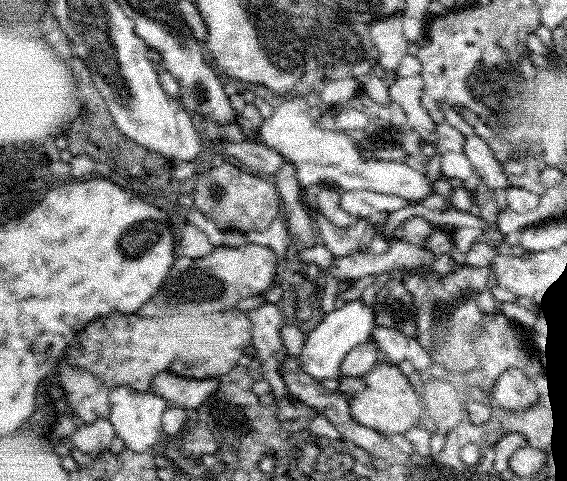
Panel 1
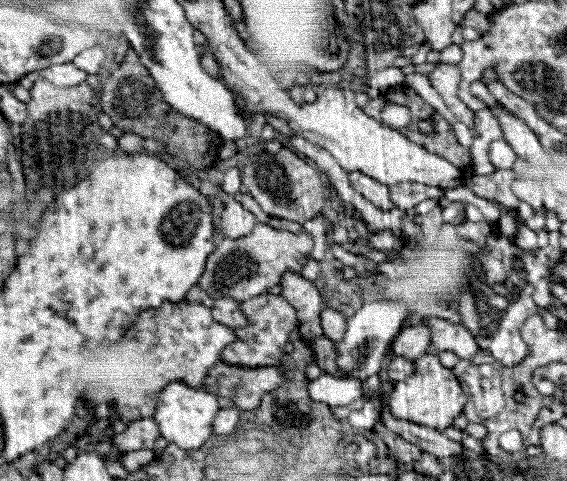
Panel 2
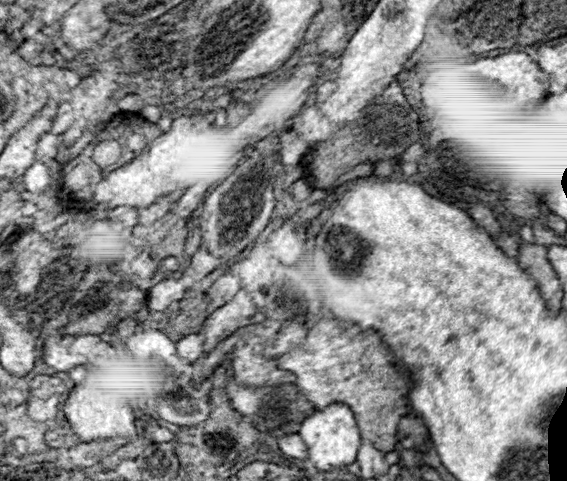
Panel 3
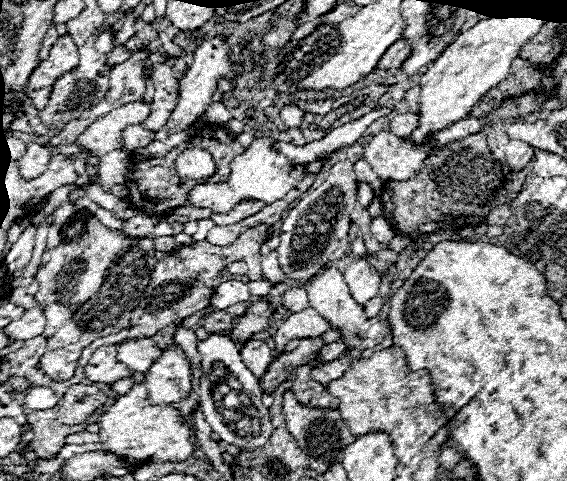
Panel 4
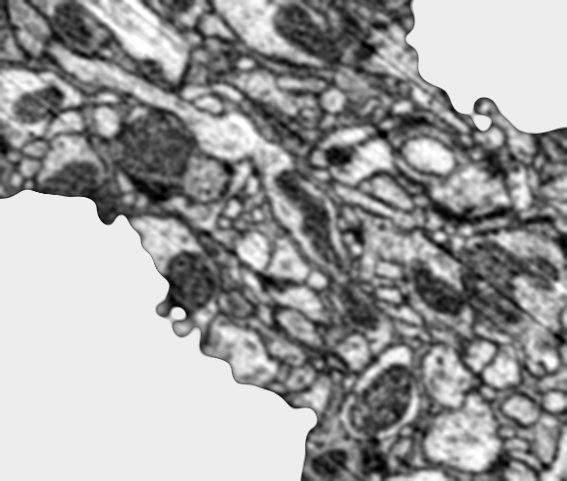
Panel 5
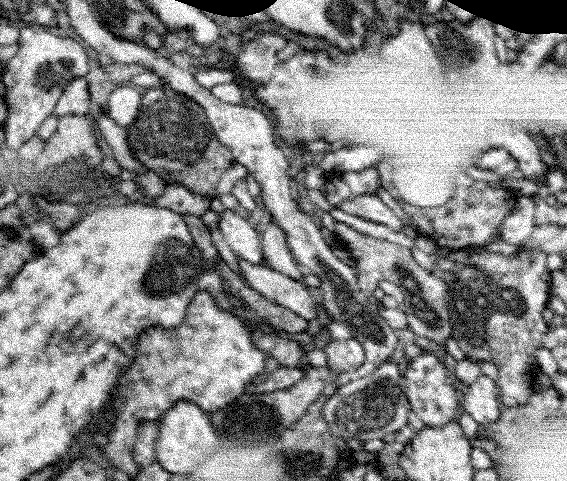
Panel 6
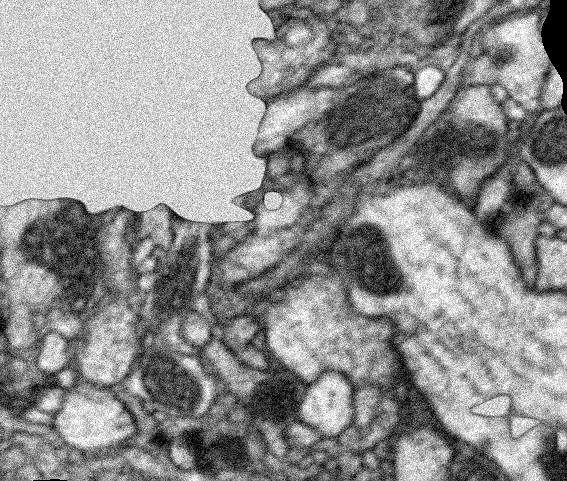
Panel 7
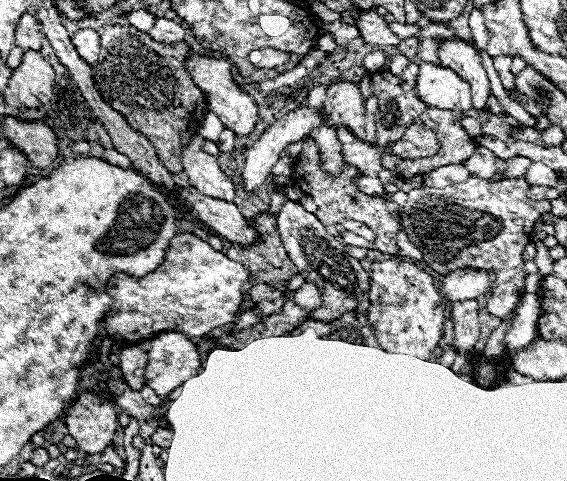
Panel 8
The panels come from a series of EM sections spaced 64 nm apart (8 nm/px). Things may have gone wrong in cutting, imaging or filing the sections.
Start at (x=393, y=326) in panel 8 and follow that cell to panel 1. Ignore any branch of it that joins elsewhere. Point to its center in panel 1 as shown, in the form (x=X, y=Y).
(x=349, y=386)

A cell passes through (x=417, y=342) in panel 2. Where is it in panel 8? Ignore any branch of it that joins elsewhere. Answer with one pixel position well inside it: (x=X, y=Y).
(x=467, y=284)

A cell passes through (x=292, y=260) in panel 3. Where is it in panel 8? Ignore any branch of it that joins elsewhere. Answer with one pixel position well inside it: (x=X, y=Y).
(x=203, y=170)

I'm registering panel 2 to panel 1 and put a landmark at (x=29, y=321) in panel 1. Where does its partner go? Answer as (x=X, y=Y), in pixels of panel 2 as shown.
(x=83, y=320)

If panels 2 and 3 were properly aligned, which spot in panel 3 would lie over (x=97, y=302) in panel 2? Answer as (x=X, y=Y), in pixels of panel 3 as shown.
(x=430, y=317)

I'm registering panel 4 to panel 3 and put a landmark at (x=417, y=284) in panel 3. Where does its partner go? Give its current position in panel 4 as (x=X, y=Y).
(x=475, y=337)

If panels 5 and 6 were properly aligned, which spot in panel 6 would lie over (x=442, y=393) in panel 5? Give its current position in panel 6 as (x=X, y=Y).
(x=425, y=410)

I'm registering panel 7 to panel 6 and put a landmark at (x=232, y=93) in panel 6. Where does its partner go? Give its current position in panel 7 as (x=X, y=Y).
(x=319, y=76)

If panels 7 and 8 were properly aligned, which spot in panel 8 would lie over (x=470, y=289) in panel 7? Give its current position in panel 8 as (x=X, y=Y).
(x=24, y=255)

